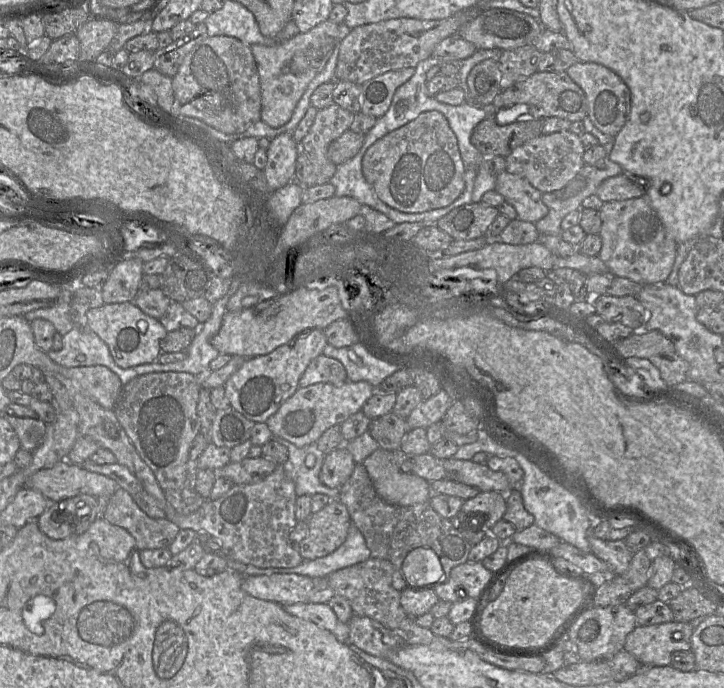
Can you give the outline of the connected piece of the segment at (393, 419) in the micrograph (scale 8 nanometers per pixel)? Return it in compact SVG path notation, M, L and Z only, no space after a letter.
M393 412L371 420L368 429L379 446L388 451L400 450L402 438L410 430L406 419Z

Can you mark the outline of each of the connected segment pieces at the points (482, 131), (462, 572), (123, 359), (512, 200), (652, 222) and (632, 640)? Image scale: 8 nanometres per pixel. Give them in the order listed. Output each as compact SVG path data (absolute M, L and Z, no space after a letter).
M497 109L473 129L471 143L483 156L506 158L515 148L542 134L543 118L531 120L531 114L522 115L512 123L499 125L495 119Z
M465 562L455 566L446 582L434 587L435 593L441 600L452 603L468 598L478 602L490 589L497 574L486 569L481 562Z
M133 302L103 304L89 308L85 313L85 326L107 344L113 360L121 368L157 361L162 353L160 341L168 333L158 319L144 313Z
M506 170L495 176L494 191L515 208L519 220L535 224L548 213L542 201L542 193L525 178Z
M644 195L605 202L599 211L602 248L598 256L609 271L614 276L625 277L642 285L665 282L672 271L678 244L667 235Z
M667 622L651 626L636 626L627 636L624 650L633 655L643 667L670 666L675 652L691 650L693 628L690 623Z

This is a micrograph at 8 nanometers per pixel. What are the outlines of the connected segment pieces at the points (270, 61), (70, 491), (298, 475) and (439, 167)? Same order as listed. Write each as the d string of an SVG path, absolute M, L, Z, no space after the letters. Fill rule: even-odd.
M326 20L305 33L276 45L254 44L251 51L256 61L261 88L261 120L271 127L280 127L293 111L311 80L320 73L339 43L339 24Z
M68 461L37 471L28 478L26 487L41 492L52 502L81 494L110 498L119 488L111 478Z
M274 437L273 439L276 439L288 449L288 459L282 463L282 466L286 475L294 482L297 496L313 496L320 493L328 495L331 499L337 499L339 489L327 487L319 478L326 454L319 449L316 442L304 447L297 447L280 437ZM309 454L315 456L313 467L307 467L305 464L305 459Z
M435 110L422 112L414 120L377 140L362 159L362 171L377 197L403 213L446 207L465 189L465 166L457 137L445 116Z

